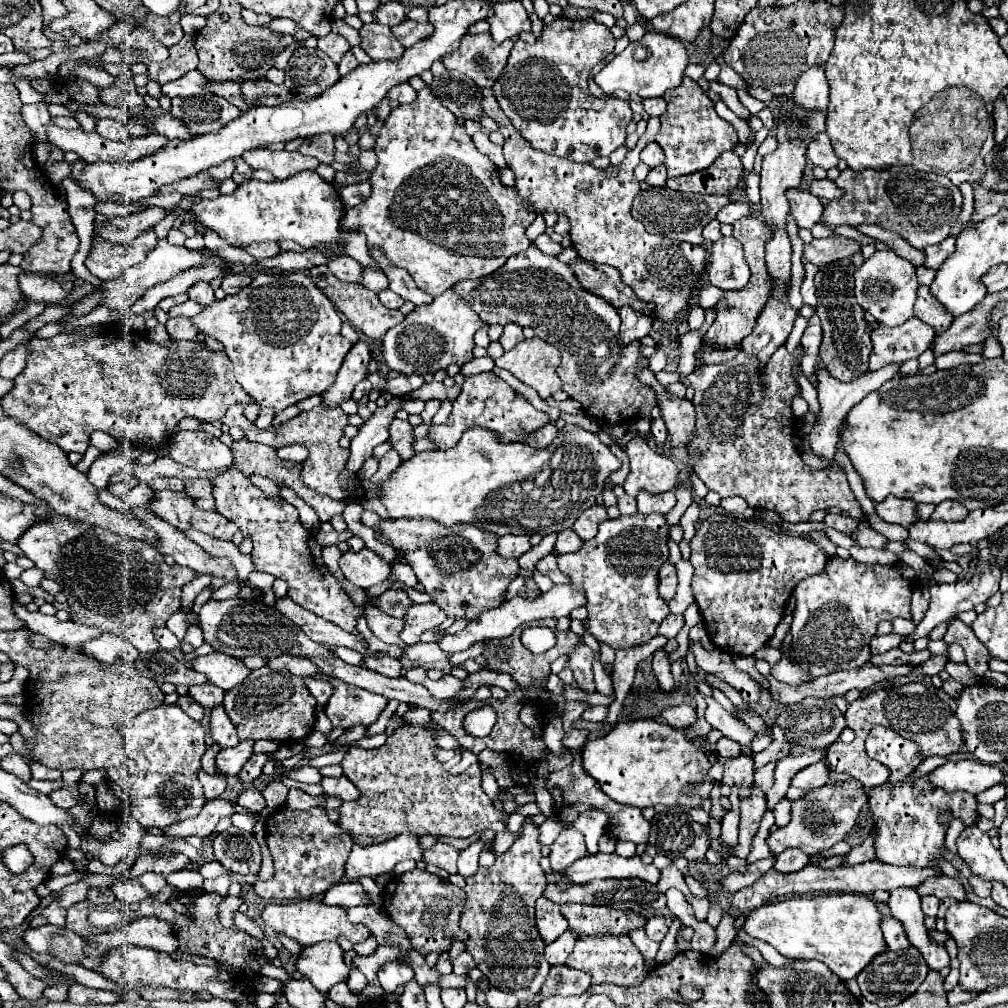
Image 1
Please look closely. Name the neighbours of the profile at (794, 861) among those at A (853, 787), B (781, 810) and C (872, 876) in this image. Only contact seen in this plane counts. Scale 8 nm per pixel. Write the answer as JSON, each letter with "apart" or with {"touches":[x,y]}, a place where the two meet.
{"A":{"touches":[795,849]},"B":"apart","C":{"touches":[791,872]}}

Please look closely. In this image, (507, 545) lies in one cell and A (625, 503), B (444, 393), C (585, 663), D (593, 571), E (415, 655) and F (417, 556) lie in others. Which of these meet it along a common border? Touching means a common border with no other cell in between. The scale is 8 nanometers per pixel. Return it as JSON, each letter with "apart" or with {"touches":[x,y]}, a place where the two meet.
{"A":"apart","B":"apart","C":"apart","D":"apart","E":"apart","F":{"touches":[500,554]}}

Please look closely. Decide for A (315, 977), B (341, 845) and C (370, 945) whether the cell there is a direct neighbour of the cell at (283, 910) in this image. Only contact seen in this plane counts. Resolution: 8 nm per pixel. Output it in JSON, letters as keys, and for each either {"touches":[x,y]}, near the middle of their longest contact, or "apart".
{"A":{"touches":[321,941]},"B":{"touches":[302,899]},"C":{"touches":[362,941]}}

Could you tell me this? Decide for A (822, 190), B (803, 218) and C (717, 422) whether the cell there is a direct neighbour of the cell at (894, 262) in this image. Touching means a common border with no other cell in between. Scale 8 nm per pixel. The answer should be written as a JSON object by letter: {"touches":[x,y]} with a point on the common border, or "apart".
{"A":"apart","B":"apart","C":"apart"}

